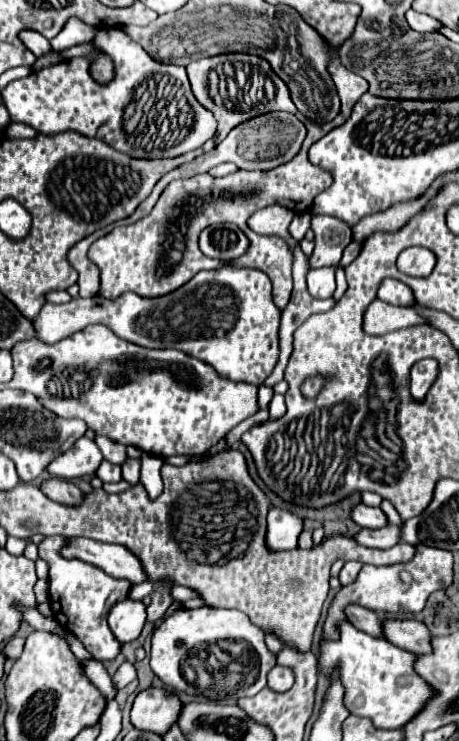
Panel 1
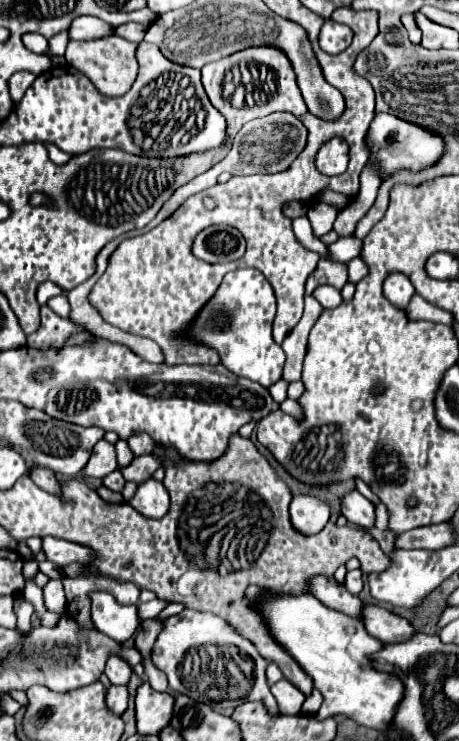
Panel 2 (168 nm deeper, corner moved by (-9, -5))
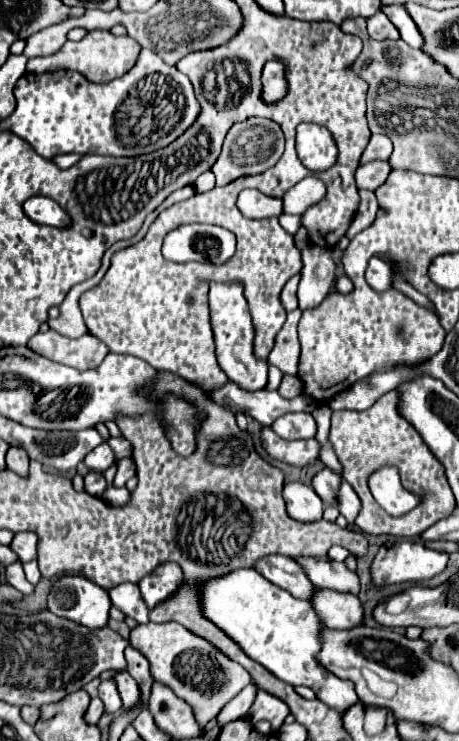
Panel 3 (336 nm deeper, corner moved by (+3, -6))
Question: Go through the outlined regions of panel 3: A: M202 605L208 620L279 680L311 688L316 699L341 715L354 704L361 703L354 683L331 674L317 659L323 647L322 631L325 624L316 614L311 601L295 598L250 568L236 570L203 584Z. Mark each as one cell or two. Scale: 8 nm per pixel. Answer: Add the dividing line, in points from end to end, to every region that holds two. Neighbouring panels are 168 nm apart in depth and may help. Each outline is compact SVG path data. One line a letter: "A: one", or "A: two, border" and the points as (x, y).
A: one

